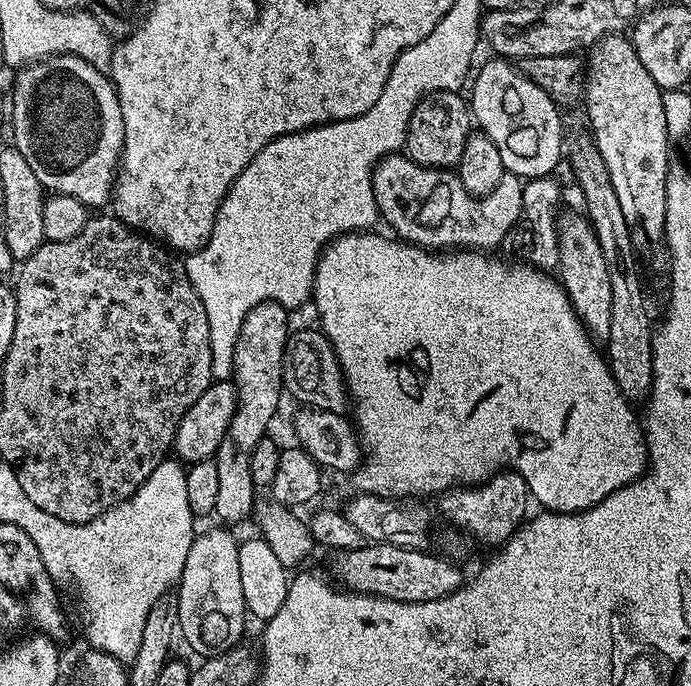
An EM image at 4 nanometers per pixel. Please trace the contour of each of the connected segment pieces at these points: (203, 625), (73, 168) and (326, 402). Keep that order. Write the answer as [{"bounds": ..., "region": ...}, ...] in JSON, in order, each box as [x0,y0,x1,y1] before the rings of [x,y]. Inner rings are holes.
[{"bounds":[176,528,248,656],"region":[[[220,528],[197,535],[187,554],[186,566],[176,590],[180,634],[201,656],[220,655],[237,647],[244,632],[244,622],[248,620],[240,578],[239,541],[229,533],[229,529]]]},{"bounds":[11,56,124,210],"region":[[[51,56],[48,60],[38,60],[34,64],[27,65],[15,73],[16,85],[12,88],[12,140],[11,143],[26,158],[30,170],[38,182],[49,193],[58,196],[78,198],[89,210],[100,210],[104,203],[111,201],[114,196],[114,185],[120,167],[120,158],[124,154],[124,119],[122,118],[122,106],[116,93],[116,85],[105,73],[99,72],[90,62],[86,62],[77,56]]]},{"bounds":[284,328,350,413],"region":[[[313,328],[293,331],[284,347],[284,386],[287,395],[292,395],[300,406],[347,413],[350,393],[344,371],[340,369],[340,360],[323,331]]]}]

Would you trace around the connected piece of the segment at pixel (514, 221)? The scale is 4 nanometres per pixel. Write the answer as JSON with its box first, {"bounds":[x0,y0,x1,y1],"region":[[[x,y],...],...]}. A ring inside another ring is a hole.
{"bounds":[372,154,524,250],"region":[[[393,154],[384,157],[372,169],[372,189],[383,223],[388,223],[393,228],[391,231],[406,244],[416,244],[419,248],[429,250],[496,250],[508,235],[508,239],[513,235],[520,223],[524,184],[519,176],[505,174],[502,182],[490,195],[483,198],[472,196],[455,171],[427,168],[414,162],[406,154]]]}

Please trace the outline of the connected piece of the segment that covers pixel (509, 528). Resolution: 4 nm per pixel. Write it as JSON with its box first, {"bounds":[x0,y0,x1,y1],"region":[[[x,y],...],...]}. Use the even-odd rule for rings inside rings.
{"bounds":[439,470,531,546],"region":[[[505,470],[496,473],[483,484],[449,490],[443,493],[439,500],[444,505],[445,514],[453,520],[449,520],[453,525],[472,524],[478,539],[489,540],[490,543],[496,544],[495,546],[502,546],[525,523],[529,515],[528,500],[530,504],[531,498],[528,484],[520,473]]]}

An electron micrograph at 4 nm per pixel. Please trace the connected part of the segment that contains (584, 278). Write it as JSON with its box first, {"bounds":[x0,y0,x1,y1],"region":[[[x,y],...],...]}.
{"bounds":[558,214,614,342],"region":[[[564,214],[558,220],[558,279],[584,327],[587,328],[589,336],[604,342],[610,334],[610,306],[614,295],[610,291],[610,270],[606,270],[606,257],[602,255],[602,246],[598,246],[598,238],[594,234],[591,222],[587,215],[579,215]]]}

